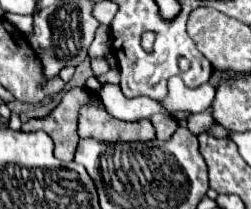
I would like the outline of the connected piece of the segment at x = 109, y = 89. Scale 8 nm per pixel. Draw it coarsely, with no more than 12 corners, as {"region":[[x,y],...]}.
{"region":[[119,85],[98,95],[116,119],[136,121],[166,113],[148,97],[126,98]]}

